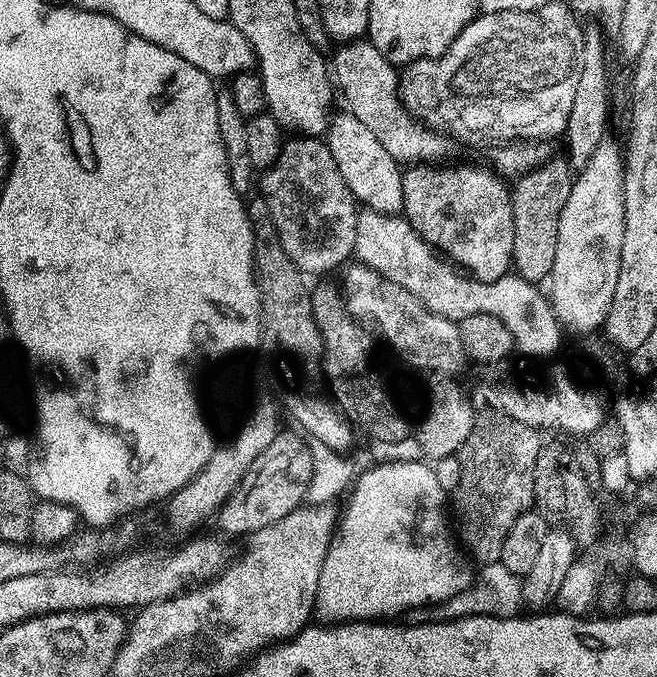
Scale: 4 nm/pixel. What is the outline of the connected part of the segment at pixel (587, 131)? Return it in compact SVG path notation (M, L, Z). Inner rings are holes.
M599 27L586 28L580 42L580 69L578 83L574 90L574 101L567 119L565 135L568 136L566 159L573 169L582 169L594 150L605 139L606 120L608 118L608 74L606 72L606 52Z

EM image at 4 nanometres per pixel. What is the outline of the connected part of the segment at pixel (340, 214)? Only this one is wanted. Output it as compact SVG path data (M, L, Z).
M320 138L285 139L280 149L280 159L263 173L262 197L268 203L269 212L276 224L281 244L300 272L332 272L339 264L349 263L354 253L354 234L358 201L348 189L331 156L327 143Z

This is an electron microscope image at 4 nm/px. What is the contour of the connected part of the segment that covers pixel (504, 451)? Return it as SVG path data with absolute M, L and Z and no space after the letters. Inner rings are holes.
M484 410L476 414L472 432L456 454L461 481L452 493L457 522L454 528L459 543L480 566L499 562L506 534L521 514L533 507L534 463L544 445L538 430L517 422L499 410Z

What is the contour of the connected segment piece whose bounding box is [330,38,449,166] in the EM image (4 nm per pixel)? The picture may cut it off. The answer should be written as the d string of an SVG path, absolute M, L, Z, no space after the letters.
M364 38L341 43L337 48L340 49L337 50L336 57L330 60L330 68L334 73L334 84L339 95L341 92L348 103L345 104L347 111L357 116L396 161L408 166L417 162L443 161L443 156L448 152L449 137L421 130L417 121L408 115L408 111L400 103L398 72L391 62Z

